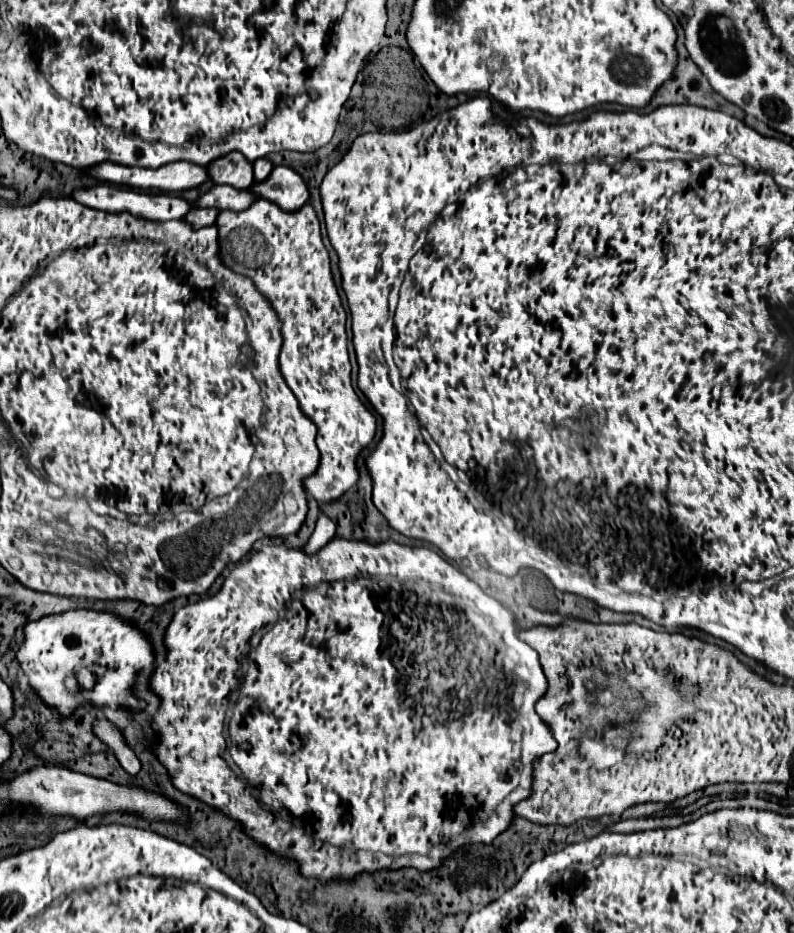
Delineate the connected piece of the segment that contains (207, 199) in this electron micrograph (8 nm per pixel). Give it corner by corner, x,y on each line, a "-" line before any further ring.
215,185
207,193
203,193
193,205
197,207
215,207
215,209
229,209
229,211
243,211
251,205
257,197
249,191
239,191
229,185

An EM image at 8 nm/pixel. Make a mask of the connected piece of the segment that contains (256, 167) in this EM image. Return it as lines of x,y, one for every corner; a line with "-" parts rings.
257,159
253,161
253,171
255,171
255,181
263,181
273,169
273,163
267,159

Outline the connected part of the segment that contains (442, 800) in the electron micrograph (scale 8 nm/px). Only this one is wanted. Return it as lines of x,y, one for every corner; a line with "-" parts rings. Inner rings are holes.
333,539
325,547
321,547
317,553
305,555
299,549
287,549
283,545
265,545
255,557
231,569
229,577
225,579
217,595
181,607
167,627
165,645
169,647
167,661
159,663
151,677
151,689
161,697
161,709
153,717
153,725
155,725
155,731
161,735
161,743
155,747
155,753
159,761
169,769
169,775
173,777
173,785
179,791
189,793
205,801
207,805
217,807
225,815
241,821
245,831
255,841
261,841
265,847
269,847
271,851
283,853
283,851
289,851
291,847
289,855
299,861
299,871
305,873
307,877
317,877
317,879
327,881
337,875
343,879
351,879
353,875
361,871
401,869
405,865
417,867
417,869
431,869
431,867
437,867
441,859
451,853
451,845
463,845
463,841
465,843
493,841
509,825
511,805
529,797
533,760
543,753
557,749
557,741
549,735
549,729
545,727
545,723
539,719
539,715
533,709
537,699
545,693
548,687
547,680
535,649
531,649
527,643
523,643
517,637
515,617
497,599
489,597
477,583
473,583
467,575
459,573
459,569
455,569
441,555
437,555
435,551
427,547
413,549
413,547
397,545
393,541
385,541
381,545
369,545
365,541
-
301,593
309,593
309,595
313,593
307,605
301,599
299,601
295,599
295,595
301,595
-
267,625
271,625
271,629
261,639
261,645
257,649
257,659
249,663
249,669
237,691
239,695
233,705
233,715
229,719
229,739
231,739
229,753
235,765
241,769
243,779
255,789
253,791
241,779
241,775
233,773
233,769
221,757
225,751
223,723
225,723
225,713
229,709
229,695
237,689
237,661
241,661
241,657
249,653
251,649
249,639
257,631
265,629
-
419,697
427,697
427,705
423,705
423,711
419,711
-
291,819
301,821
303,825
311,827
319,841
307,847
305,851
301,851
301,847
295,847
293,851
291,838
288,837
291,831

